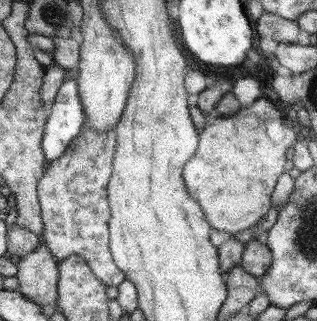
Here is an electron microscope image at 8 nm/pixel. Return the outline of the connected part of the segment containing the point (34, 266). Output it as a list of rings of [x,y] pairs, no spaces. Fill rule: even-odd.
[[[43,235],[40,239],[41,245],[39,246],[38,251],[32,253],[31,255],[22,257],[22,261],[18,265],[18,278],[21,285],[18,290],[31,301],[37,302],[38,305],[56,305],[59,265],[57,260],[51,255],[48,247],[45,245]]]

